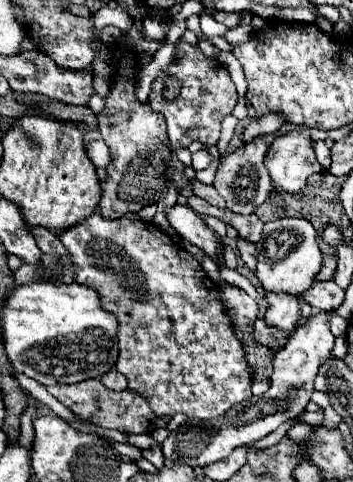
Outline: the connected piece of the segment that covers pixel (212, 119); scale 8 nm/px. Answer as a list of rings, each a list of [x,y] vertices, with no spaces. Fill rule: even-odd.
[[[182,43],[182,57],[172,61],[166,70],[166,75],[160,75],[152,83],[152,91],[148,101],[154,105],[158,113],[164,115],[168,123],[168,139],[172,149],[188,147],[192,141],[200,141],[202,145],[216,145],[220,137],[220,123],[224,115],[230,115],[232,109],[238,103],[238,93],[236,85],[232,83],[226,67],[220,63],[220,67],[210,67],[212,61],[200,53],[200,49],[194,49],[186,43]],[[168,75],[176,77],[182,87],[180,95],[176,99],[166,99],[162,95],[164,91],[164,81]]]

